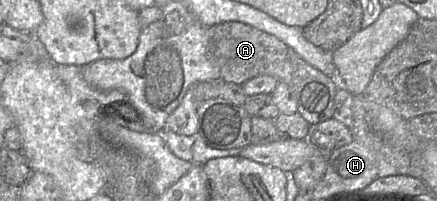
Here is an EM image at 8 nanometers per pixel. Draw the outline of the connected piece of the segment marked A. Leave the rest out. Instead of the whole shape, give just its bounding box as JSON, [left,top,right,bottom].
[209,22,340,125]

